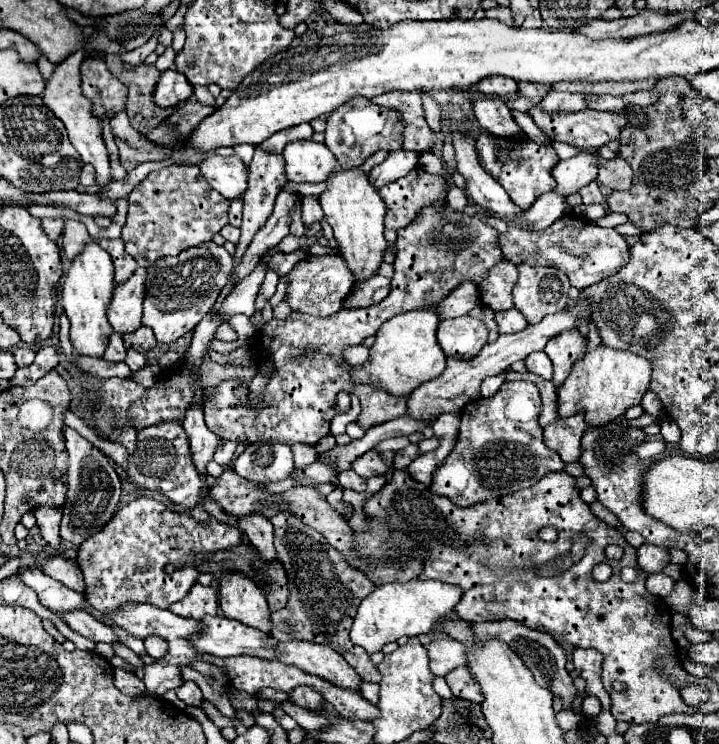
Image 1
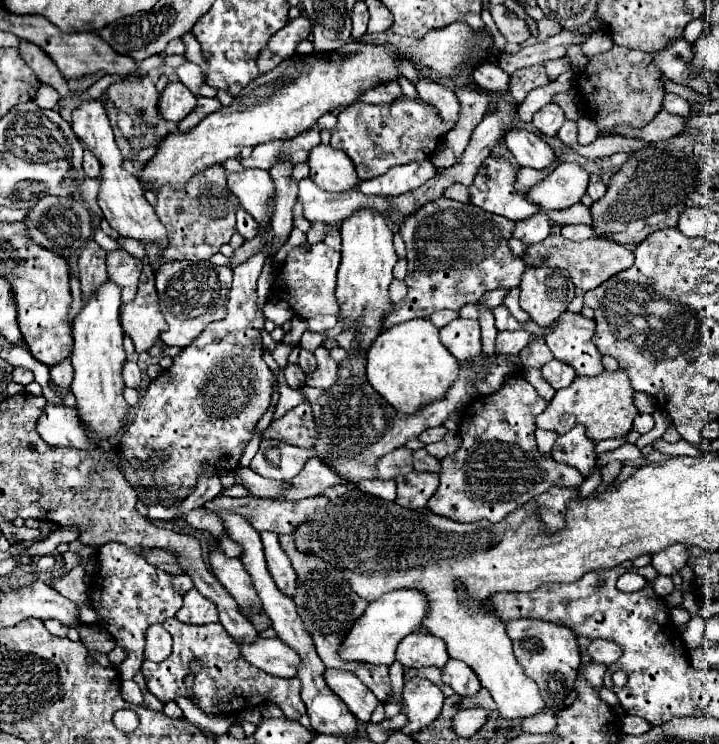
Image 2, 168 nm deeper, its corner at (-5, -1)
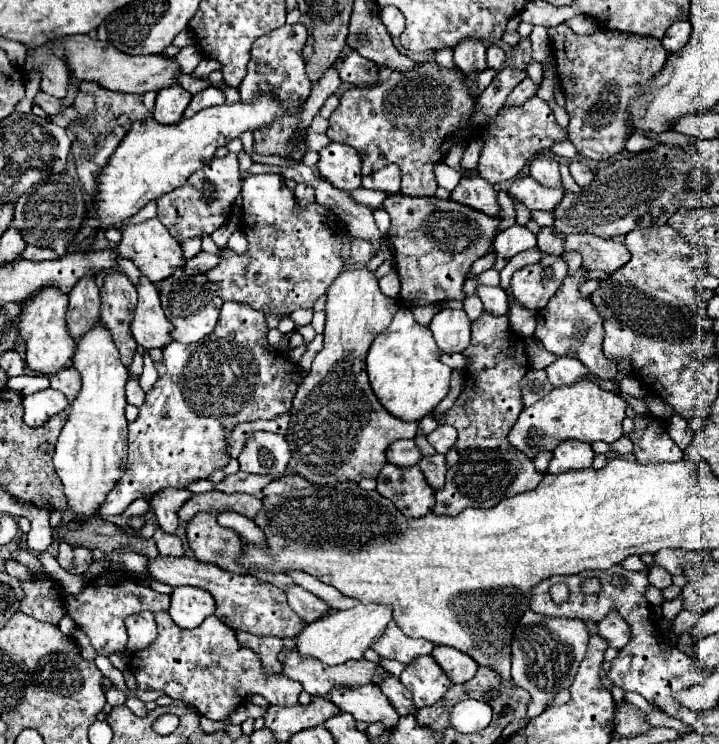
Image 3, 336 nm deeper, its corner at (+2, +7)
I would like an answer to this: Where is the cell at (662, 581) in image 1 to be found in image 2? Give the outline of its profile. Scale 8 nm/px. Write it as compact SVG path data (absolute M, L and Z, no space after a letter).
M658 576L658 578L652 582L652 588L654 588L654 592L656 592L658 596L666 598L668 594L672 594L674 584L672 584L672 578L670 578L670 576Z

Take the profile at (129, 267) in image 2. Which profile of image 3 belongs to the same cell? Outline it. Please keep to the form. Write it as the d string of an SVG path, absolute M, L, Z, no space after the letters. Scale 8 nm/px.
M111 274L101 288L101 322L109 328L113 342L121 354L121 362L129 368L135 356L135 340L129 332L133 308L137 306L137 290L125 274Z

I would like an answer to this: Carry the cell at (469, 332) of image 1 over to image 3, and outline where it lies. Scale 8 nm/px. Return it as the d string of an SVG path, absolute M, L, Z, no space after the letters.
M443 308L439 310L429 330L433 332L433 338L441 352L461 352L471 344L471 320L467 318L465 310L451 310Z

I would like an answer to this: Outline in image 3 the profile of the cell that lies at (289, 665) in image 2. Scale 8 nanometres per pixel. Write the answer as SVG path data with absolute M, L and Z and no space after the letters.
M297 650L287 654L283 674L301 682L303 690L311 696L327 696L331 688L359 688L365 684L377 686L381 680L379 664L367 660L351 660L341 666L327 666L315 658L301 658Z

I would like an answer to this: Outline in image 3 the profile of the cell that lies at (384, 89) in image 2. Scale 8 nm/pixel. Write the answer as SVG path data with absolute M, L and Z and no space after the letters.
M353 52L335 64L343 82L353 86L371 86L377 80L377 64L363 58L359 52Z

